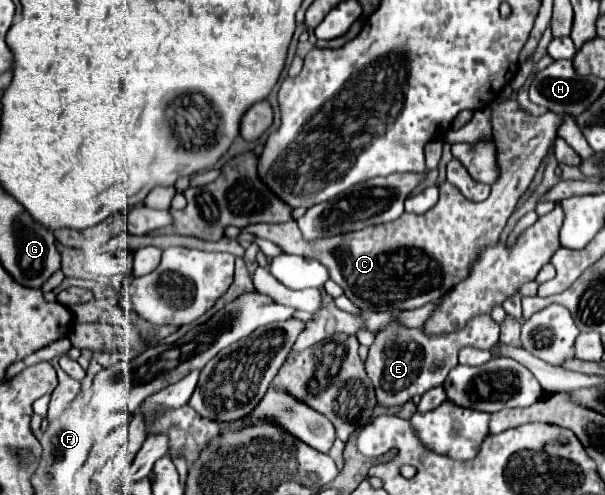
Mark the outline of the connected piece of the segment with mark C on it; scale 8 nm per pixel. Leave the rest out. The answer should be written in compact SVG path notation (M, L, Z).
M515 99L493 103L491 109L501 177L493 183L491 195L481 203L465 199L455 185L445 181L439 185L439 205L435 203L423 215L403 213L395 221L371 225L345 235L305 241L295 221L275 225L259 223L249 225L243 231L273 241L285 253L321 261L329 269L329 279L339 283L345 295L363 311L405 311L437 301L469 275L469 269L483 249L493 247L499 241L517 201L529 189L541 159L557 137L557 127L563 117L555 113L545 113L541 117L529 115Z

